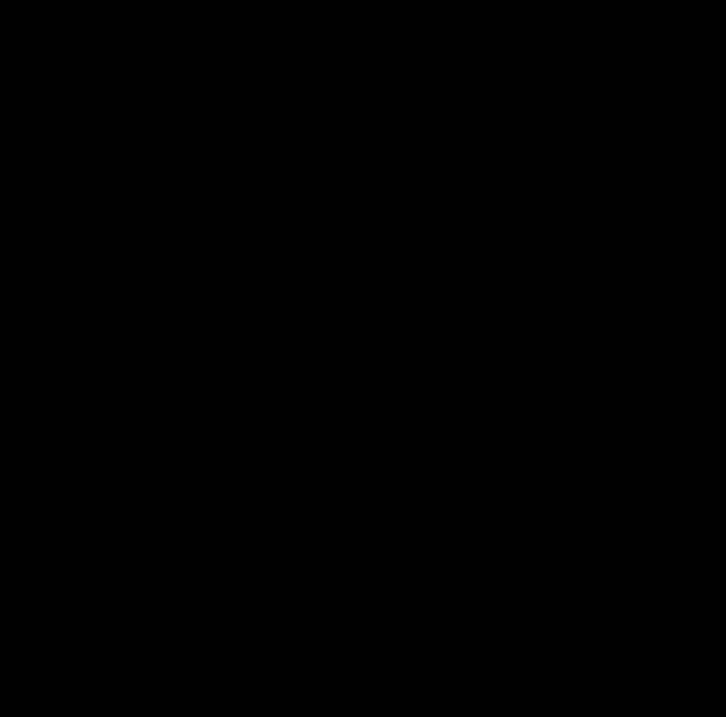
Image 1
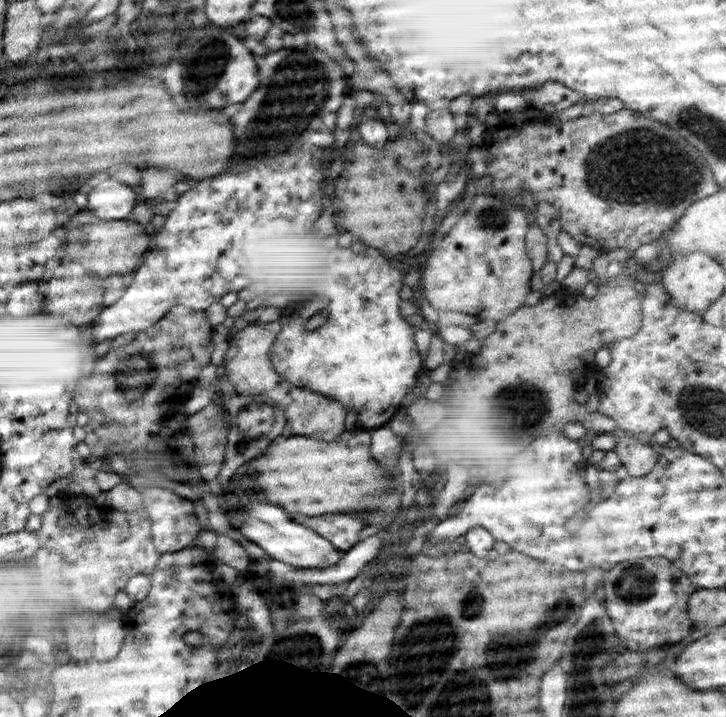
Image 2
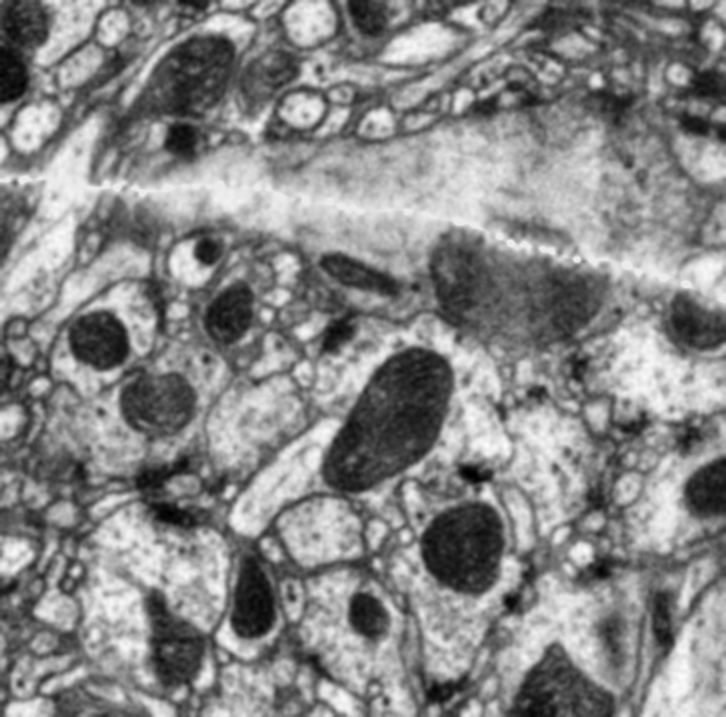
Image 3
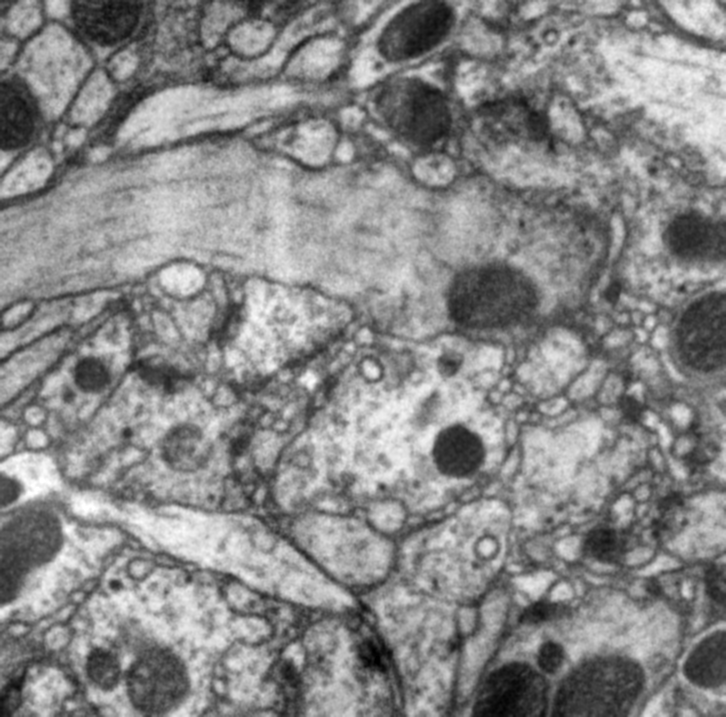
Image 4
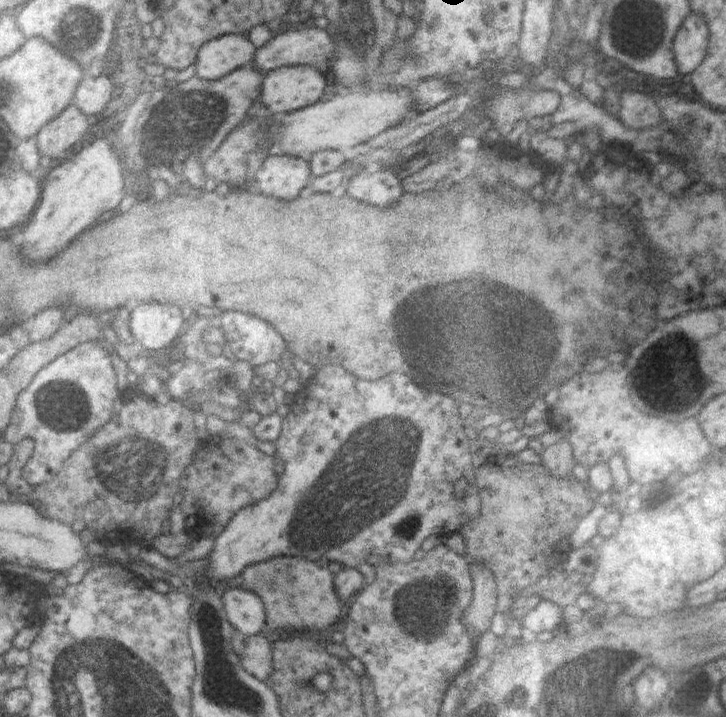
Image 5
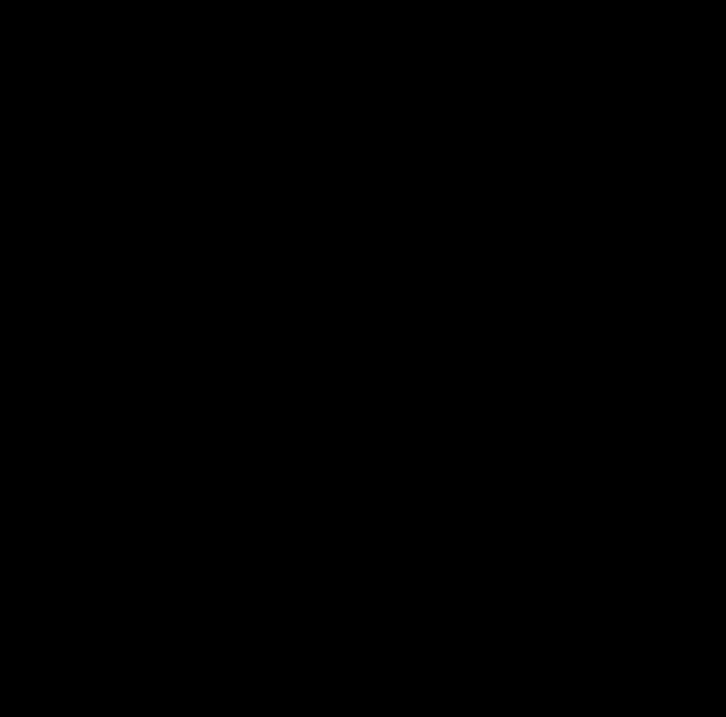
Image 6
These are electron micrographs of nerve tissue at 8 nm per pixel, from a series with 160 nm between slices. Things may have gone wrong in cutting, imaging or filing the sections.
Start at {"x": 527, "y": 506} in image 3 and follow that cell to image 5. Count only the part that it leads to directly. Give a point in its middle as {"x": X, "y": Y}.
{"x": 484, "y": 608}

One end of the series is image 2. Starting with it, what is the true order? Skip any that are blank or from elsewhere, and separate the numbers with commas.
2, 4, 5, 3

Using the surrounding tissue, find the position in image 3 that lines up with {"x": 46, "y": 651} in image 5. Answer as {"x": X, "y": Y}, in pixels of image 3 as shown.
{"x": 77, "y": 588}

